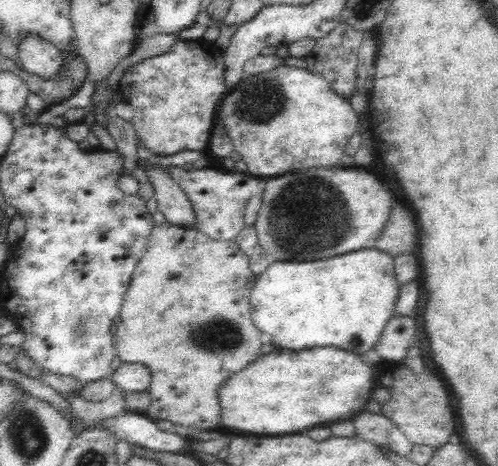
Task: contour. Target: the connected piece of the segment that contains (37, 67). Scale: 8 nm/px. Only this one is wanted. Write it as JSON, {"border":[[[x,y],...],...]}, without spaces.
{"border":[[[26,35],[18,48],[18,55],[25,71],[37,75],[44,81],[60,79],[64,56],[51,43]]]}

